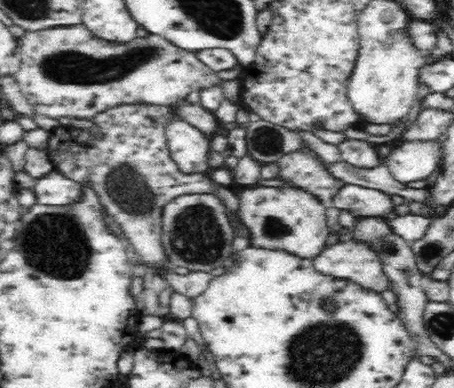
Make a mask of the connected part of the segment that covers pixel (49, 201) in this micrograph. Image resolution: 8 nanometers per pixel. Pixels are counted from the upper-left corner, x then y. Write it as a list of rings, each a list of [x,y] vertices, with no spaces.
[[[55,168],[49,174],[37,178],[31,189],[35,193],[36,203],[43,206],[63,206],[79,198],[79,183]]]

